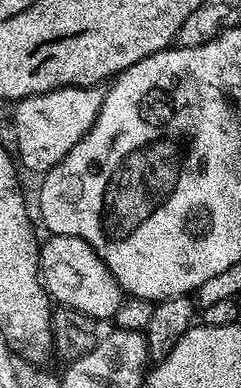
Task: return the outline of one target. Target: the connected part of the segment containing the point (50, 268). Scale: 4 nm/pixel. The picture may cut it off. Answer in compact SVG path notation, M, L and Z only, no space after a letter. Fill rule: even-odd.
M51 234L40 246L40 278L49 296L61 307L86 313L91 319L111 320L122 302L118 281L86 241L78 237Z

